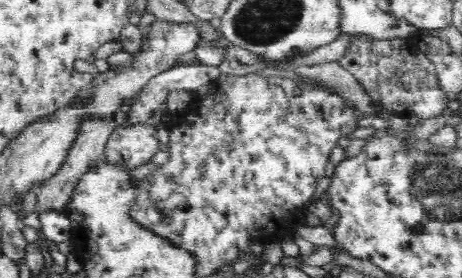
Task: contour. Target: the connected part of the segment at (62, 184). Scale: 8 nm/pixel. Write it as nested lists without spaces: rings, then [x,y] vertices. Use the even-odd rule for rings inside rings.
[[[115,119],[113,120],[87,120],[85,124],[81,127],[81,132],[79,132],[78,139],[71,146],[70,152],[60,167],[59,171],[55,175],[51,175],[49,179],[45,179],[37,190],[37,203],[35,204],[34,212],[48,212],[51,210],[59,210],[64,212],[67,204],[71,201],[71,196],[78,186],[81,177],[84,173],[87,173],[93,167],[97,165],[100,161],[104,161],[105,147],[109,139],[109,135],[113,133],[114,128],[117,126]]]

